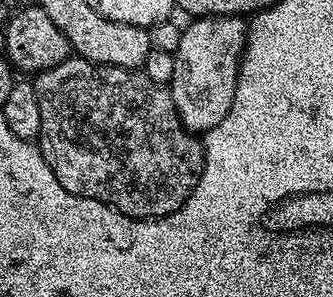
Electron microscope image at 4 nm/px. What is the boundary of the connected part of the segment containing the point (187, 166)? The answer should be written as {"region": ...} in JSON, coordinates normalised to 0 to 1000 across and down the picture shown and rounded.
{"region":[[[210,189],[201,202],[189,202],[189,215],[150,236],[126,236],[108,253],[105,286],[117,323],[117,391],[123,394],[117,502],[153,579],[165,579],[177,620],[189,620],[201,646],[234,653],[243,667],[297,673],[312,694],[327,694],[384,734],[498,734],[508,721],[523,721],[568,670],[568,653],[592,626],[598,593],[616,562],[616,495],[607,468],[559,438],[556,421],[544,414],[520,347],[520,320],[498,293],[465,283],[423,236],[384,236],[300,209],[264,209],[249,189]]]}

